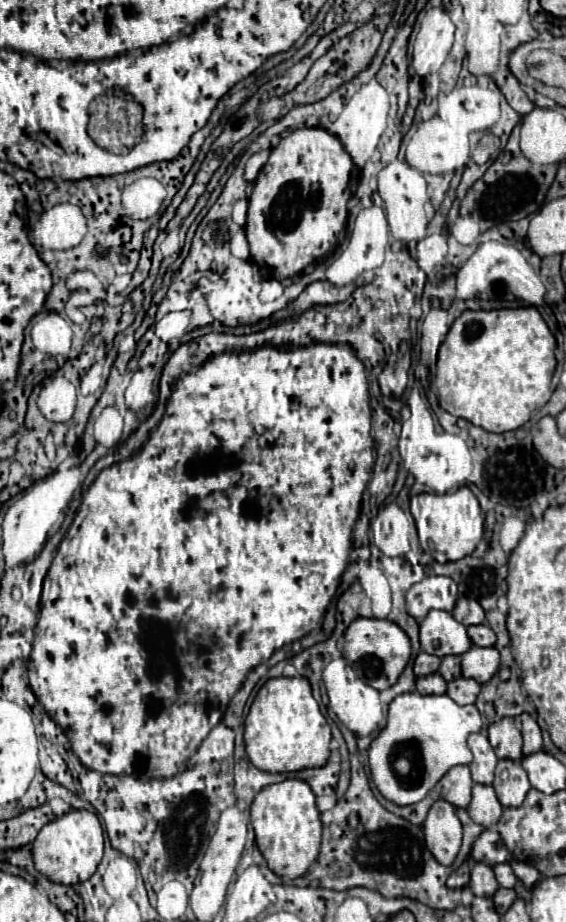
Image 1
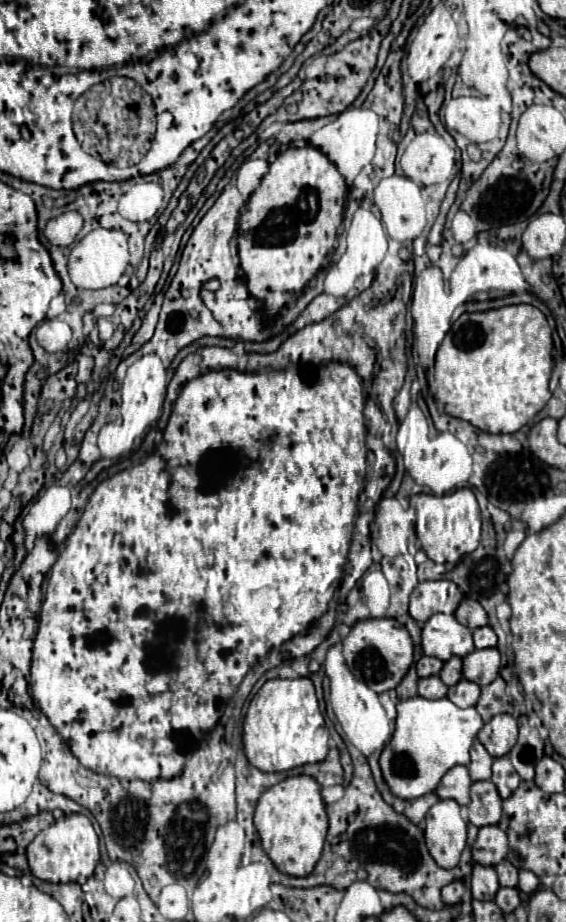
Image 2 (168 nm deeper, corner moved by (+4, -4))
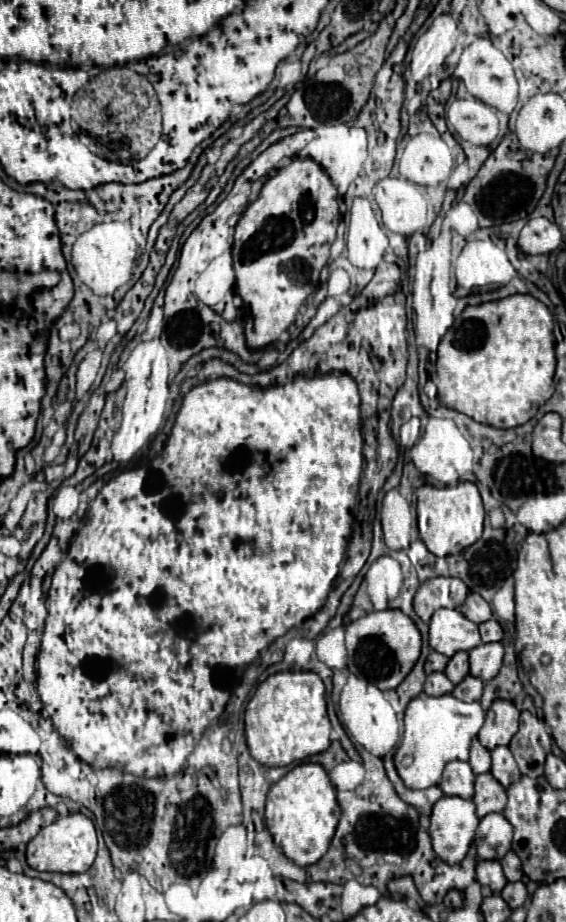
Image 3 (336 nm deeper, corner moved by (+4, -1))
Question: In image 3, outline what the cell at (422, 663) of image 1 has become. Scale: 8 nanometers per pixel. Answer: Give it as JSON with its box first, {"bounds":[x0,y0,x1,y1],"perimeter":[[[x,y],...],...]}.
{"bounds":[424,652,448,674],"perimeter":[[[432,652],[424,664],[424,670],[426,670],[426,674],[432,674],[438,670],[444,670],[446,664],[448,664],[448,656],[442,656],[440,652]]]}

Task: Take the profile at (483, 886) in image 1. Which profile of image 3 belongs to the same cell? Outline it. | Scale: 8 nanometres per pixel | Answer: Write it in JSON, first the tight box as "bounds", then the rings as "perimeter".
{"bounds":[476,860,506,896],"perimeter":[[[488,860],[488,862],[478,862],[476,868],[476,880],[482,884],[482,896],[494,896],[500,894],[502,888],[506,886],[506,876],[502,872],[502,866],[498,860]]]}

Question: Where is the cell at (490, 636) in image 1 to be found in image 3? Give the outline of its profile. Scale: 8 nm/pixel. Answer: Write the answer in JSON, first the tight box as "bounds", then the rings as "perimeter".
{"bounds":[480,620,502,642],"perimeter":[[[488,620],[480,624],[480,634],[482,634],[482,642],[498,642],[502,640],[502,626],[498,624],[498,620]]]}

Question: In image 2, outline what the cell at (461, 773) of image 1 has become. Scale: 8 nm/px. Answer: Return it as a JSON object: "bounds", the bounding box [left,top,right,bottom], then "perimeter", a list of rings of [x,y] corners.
{"bounds":[436,765,470,805],"perimeter":[[[458,765],[452,767],[438,783],[436,795],[440,799],[454,799],[458,805],[468,805],[470,803],[470,775],[468,769]]]}

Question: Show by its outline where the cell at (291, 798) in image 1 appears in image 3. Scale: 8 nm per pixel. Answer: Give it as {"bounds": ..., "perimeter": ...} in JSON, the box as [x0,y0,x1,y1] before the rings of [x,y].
{"bounds":[266,764,340,866],"perimeter":[[[298,764],[280,782],[276,782],[266,798],[266,824],[274,842],[282,848],[288,860],[298,866],[318,862],[334,838],[340,820],[340,806],[336,790],[328,772],[320,764]]]}

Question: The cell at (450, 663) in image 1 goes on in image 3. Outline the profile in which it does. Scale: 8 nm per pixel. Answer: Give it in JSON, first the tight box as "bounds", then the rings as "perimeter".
{"bounds":[444,652,470,684],"perimeter":[[[458,652],[450,658],[444,674],[450,678],[452,684],[460,684],[470,672],[470,662],[468,662],[468,652]]]}

